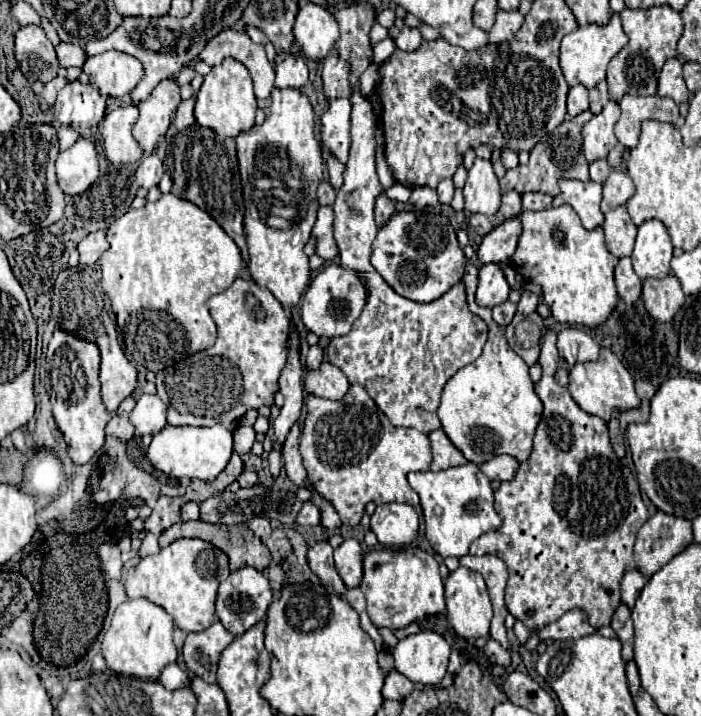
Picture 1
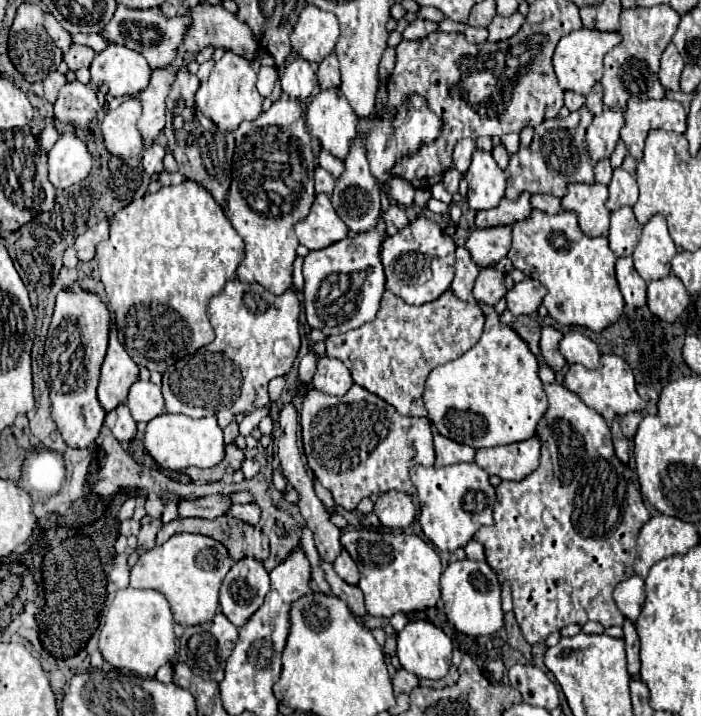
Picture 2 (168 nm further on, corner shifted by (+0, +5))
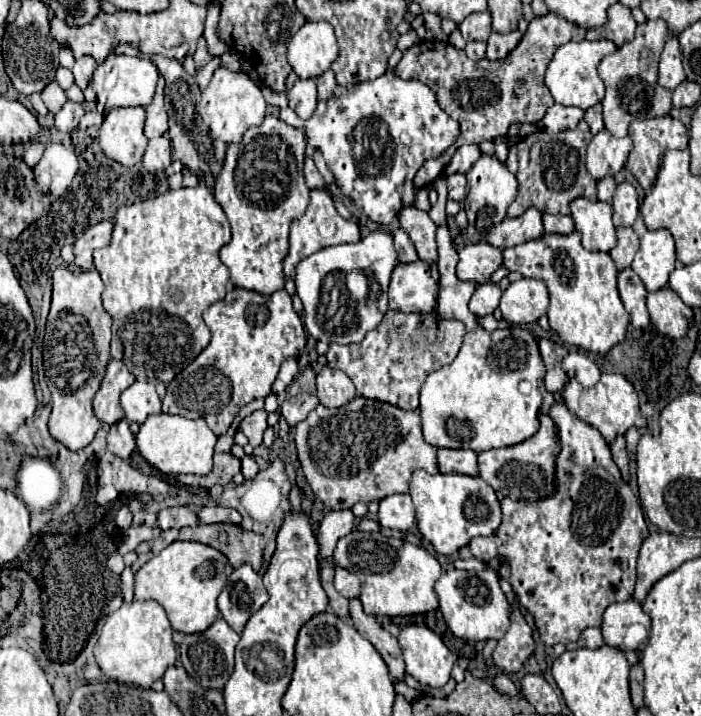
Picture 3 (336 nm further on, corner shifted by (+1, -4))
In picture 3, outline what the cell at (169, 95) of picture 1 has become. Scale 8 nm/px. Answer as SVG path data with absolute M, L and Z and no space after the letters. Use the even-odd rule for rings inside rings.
M163 77L159 79L157 83L157 91L155 91L155 99L153 103L147 107L147 121L145 121L145 135L149 139L153 137L161 137L165 131L167 131L167 109L165 109L165 103L163 103L163 87L165 87L165 81Z

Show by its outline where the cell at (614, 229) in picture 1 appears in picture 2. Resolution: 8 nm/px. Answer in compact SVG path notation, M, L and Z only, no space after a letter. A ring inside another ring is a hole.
M618 208L610 214L610 230L608 242L616 256L630 256L638 244L642 226L632 214L632 208Z

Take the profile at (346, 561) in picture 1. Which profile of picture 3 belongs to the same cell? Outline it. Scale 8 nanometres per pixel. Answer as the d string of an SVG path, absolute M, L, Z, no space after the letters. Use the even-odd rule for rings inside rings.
M337 567L335 569L335 589L347 599L355 599L355 597L359 597L361 583L353 573L349 573L343 567Z

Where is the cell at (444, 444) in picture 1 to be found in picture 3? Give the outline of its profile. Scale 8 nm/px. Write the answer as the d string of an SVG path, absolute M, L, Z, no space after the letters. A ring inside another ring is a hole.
M439 449L439 471L441 473L463 473L477 477L477 453L473 449Z

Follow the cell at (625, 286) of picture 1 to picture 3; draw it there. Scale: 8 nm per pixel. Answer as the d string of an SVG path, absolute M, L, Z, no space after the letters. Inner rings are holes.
M623 269L617 281L619 281L619 293L623 299L623 305L631 315L631 325L635 329L647 329L651 325L651 319L645 305L645 299L647 299L645 285L641 283L641 279L633 269Z

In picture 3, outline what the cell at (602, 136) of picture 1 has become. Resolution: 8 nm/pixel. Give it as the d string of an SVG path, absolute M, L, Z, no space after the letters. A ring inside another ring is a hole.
M607 129L599 131L597 135L593 135L589 147L587 147L587 171L591 173L591 177L595 181L607 177L607 175L617 175L625 161L627 161L627 155L631 151L633 143L631 143L631 137L613 137Z

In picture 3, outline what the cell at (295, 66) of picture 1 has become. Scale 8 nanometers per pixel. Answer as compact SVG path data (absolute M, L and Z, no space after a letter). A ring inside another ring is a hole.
M299 79L289 91L289 107L299 119L309 119L317 107L317 87L313 79Z

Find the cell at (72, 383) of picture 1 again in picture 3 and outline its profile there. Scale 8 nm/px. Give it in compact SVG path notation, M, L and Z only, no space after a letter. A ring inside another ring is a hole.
M59 265L53 271L53 301L43 347L45 379L53 397L49 433L71 451L87 447L101 427L91 407L105 377L111 341L111 315L101 305L101 293L103 281L97 269L73 273L67 265Z

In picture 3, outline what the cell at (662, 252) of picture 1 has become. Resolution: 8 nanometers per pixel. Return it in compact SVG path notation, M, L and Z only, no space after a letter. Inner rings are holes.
M667 229L647 231L641 237L641 247L631 263L631 269L641 277L647 291L657 291L667 285L675 269L675 243Z

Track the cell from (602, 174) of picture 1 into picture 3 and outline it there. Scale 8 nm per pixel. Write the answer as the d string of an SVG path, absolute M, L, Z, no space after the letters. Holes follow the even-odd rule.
M605 177L605 179L597 181L599 199L601 199L601 201L605 201L605 203L611 203L611 199L613 199L613 193L615 193L615 187L617 187L617 183L613 181L613 177Z

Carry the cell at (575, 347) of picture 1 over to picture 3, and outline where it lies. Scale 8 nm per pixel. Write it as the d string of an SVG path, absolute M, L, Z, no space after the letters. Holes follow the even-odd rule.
M569 351L561 361L569 379L577 379L583 387L593 387L599 381L599 367L581 351Z

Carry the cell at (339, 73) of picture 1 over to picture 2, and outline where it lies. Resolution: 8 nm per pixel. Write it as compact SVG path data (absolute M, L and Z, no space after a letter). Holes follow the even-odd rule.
M328 54L320 66L318 66L318 84L322 90L328 88L338 88L340 86L340 68L338 68L338 58L336 54Z

